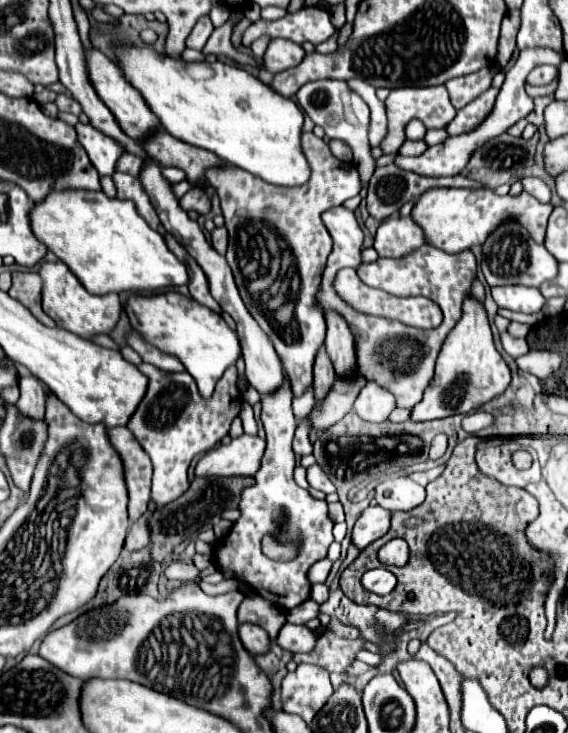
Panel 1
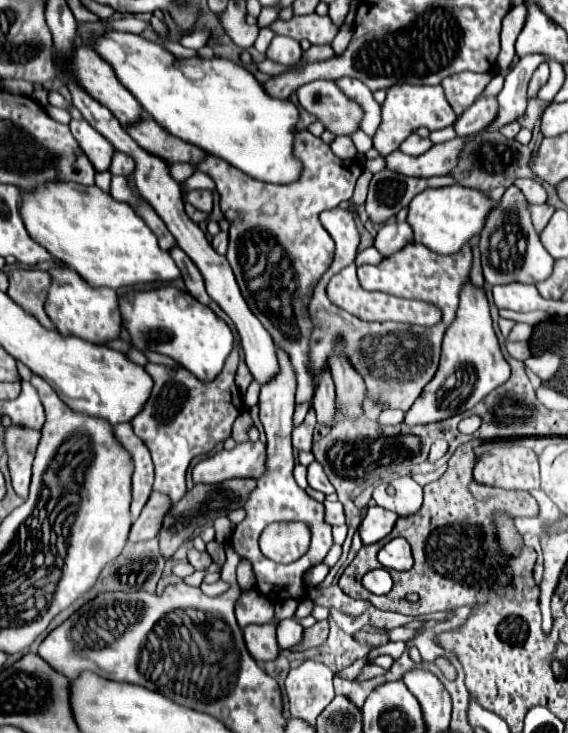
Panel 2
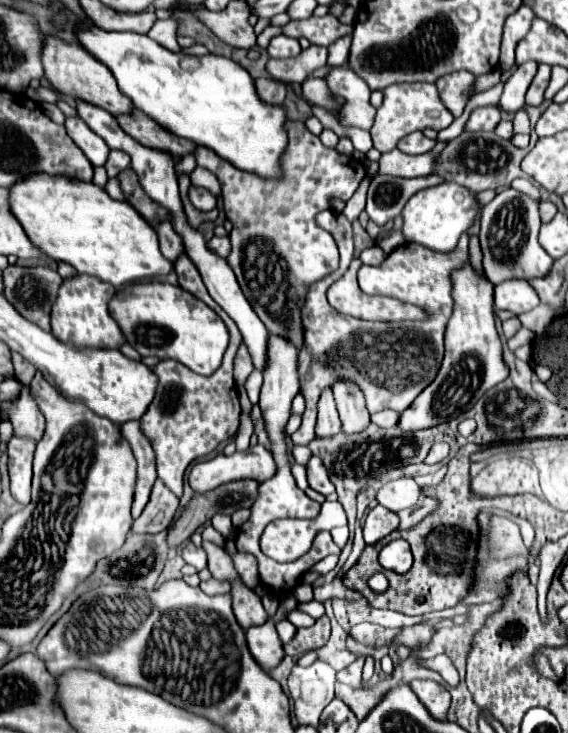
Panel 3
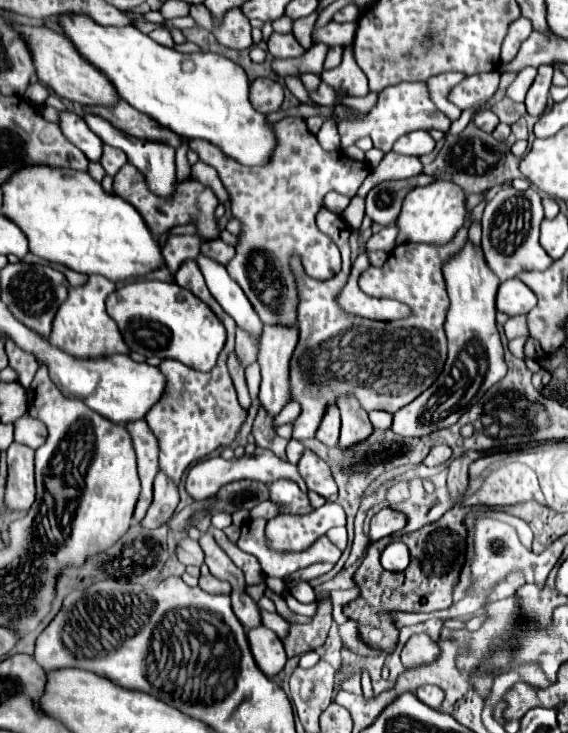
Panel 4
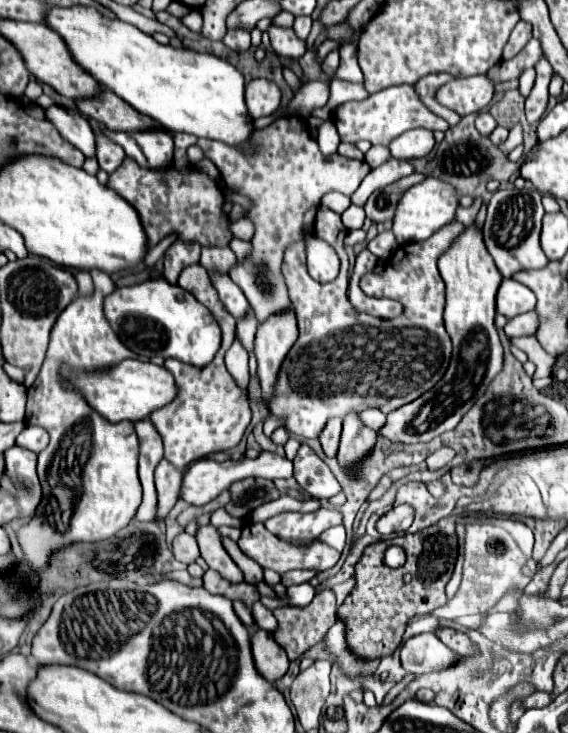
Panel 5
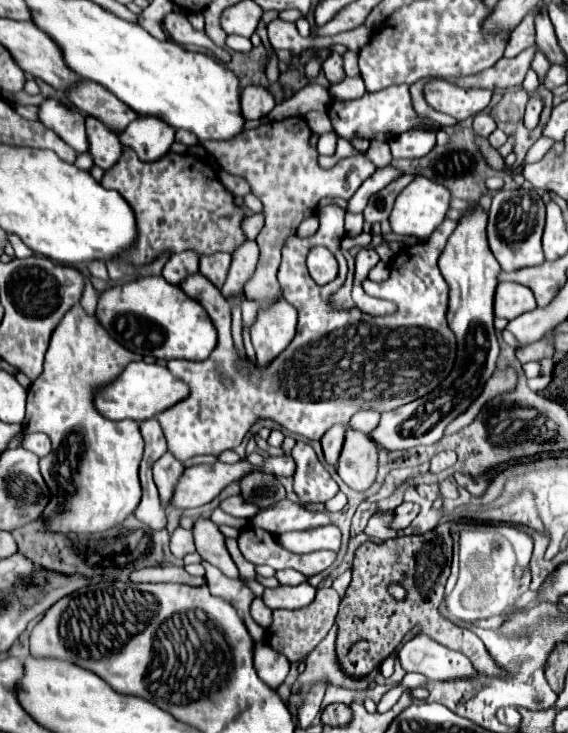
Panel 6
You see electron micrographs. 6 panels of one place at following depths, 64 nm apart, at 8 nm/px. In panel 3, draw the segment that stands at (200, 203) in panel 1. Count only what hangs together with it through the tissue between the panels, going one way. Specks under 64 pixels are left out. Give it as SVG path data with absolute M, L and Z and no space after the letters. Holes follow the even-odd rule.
M190 186L190 202L194 204L194 208L198 208L202 212L208 212L208 210L212 210L216 206L216 196L210 194L204 188Z

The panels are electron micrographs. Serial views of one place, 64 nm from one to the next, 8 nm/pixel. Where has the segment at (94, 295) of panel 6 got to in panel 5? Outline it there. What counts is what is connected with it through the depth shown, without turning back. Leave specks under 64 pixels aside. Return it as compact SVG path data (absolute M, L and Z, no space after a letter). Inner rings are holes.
M79 271L73 273L73 276L78 284L78 294L80 296L89 296L90 294L92 294L94 290L94 285L89 272Z

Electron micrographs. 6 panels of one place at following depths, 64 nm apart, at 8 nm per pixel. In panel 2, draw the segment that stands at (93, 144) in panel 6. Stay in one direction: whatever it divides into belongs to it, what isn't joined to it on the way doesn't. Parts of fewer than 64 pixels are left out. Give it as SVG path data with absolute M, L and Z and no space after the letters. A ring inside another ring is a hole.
M116 152L112 158L112 166L110 166L110 174L122 174L122 176L132 176L134 174L134 160L124 154L124 152Z

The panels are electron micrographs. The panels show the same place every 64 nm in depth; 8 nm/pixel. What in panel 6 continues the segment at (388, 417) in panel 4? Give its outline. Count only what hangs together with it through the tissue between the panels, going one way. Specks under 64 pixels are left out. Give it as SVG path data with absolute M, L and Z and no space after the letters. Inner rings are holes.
M360 410L360 412L356 412L356 414L350 418L348 426L356 428L356 430L372 432L372 428L376 428L378 422L380 422L380 414L378 414L378 412L374 412L374 410Z

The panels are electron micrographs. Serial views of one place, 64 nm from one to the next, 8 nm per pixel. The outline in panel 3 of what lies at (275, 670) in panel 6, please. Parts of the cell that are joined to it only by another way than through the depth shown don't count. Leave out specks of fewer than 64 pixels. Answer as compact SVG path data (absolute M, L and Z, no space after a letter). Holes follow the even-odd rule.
M288 597L281 601L277 612L270 617L262 626L252 626L246 630L246 642L248 648L254 656L254 660L268 672L270 668L278 666L280 660L284 658L282 642L278 638L275 624L286 619L287 614L296 609L298 601L293 597Z

